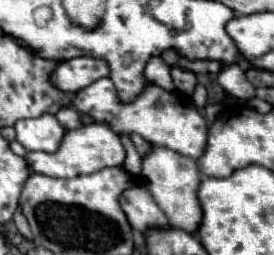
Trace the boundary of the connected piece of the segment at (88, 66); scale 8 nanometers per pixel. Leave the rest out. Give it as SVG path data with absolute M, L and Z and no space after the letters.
M76 57L68 61L60 61L52 71L52 85L64 93L76 93L82 87L94 83L102 75L110 75L110 69L100 59Z

